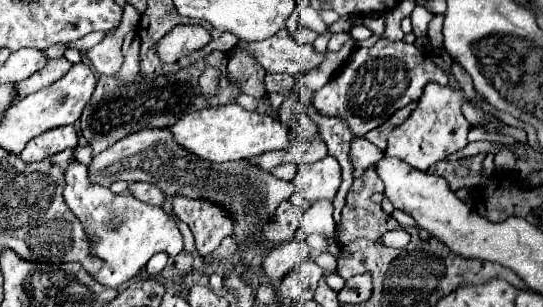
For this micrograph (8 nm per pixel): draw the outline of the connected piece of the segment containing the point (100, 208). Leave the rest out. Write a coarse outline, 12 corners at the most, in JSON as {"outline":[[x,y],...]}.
{"outline":[[71,164],[65,202],[119,288],[155,252],[177,256],[173,214],[93,184]]}

